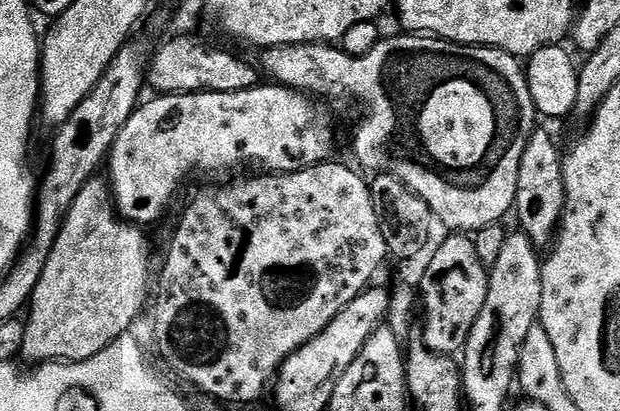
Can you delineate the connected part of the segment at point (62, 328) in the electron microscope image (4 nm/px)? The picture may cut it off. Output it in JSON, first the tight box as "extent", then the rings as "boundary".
{"extent":[23,176,150,364],"boundary":[[[94,176],[82,188],[82,192],[78,192],[78,196],[74,196],[74,204],[70,204],[68,214],[64,218],[62,228],[58,232],[58,236],[52,245],[50,256],[46,260],[46,268],[42,268],[42,280],[38,280],[38,288],[34,288],[32,293],[32,301],[30,309],[27,311],[28,318],[24,322],[26,328],[26,340],[24,341],[23,357],[29,358],[32,364],[43,364],[45,362],[81,362],[82,360],[90,360],[94,356],[98,356],[98,352],[102,352],[114,340],[125,337],[129,333],[128,330],[140,318],[140,313],[144,310],[144,305],[150,302],[150,282],[148,286],[148,238],[141,227],[121,220],[117,213],[115,205],[112,201],[112,192],[109,183],[103,177]]]}

